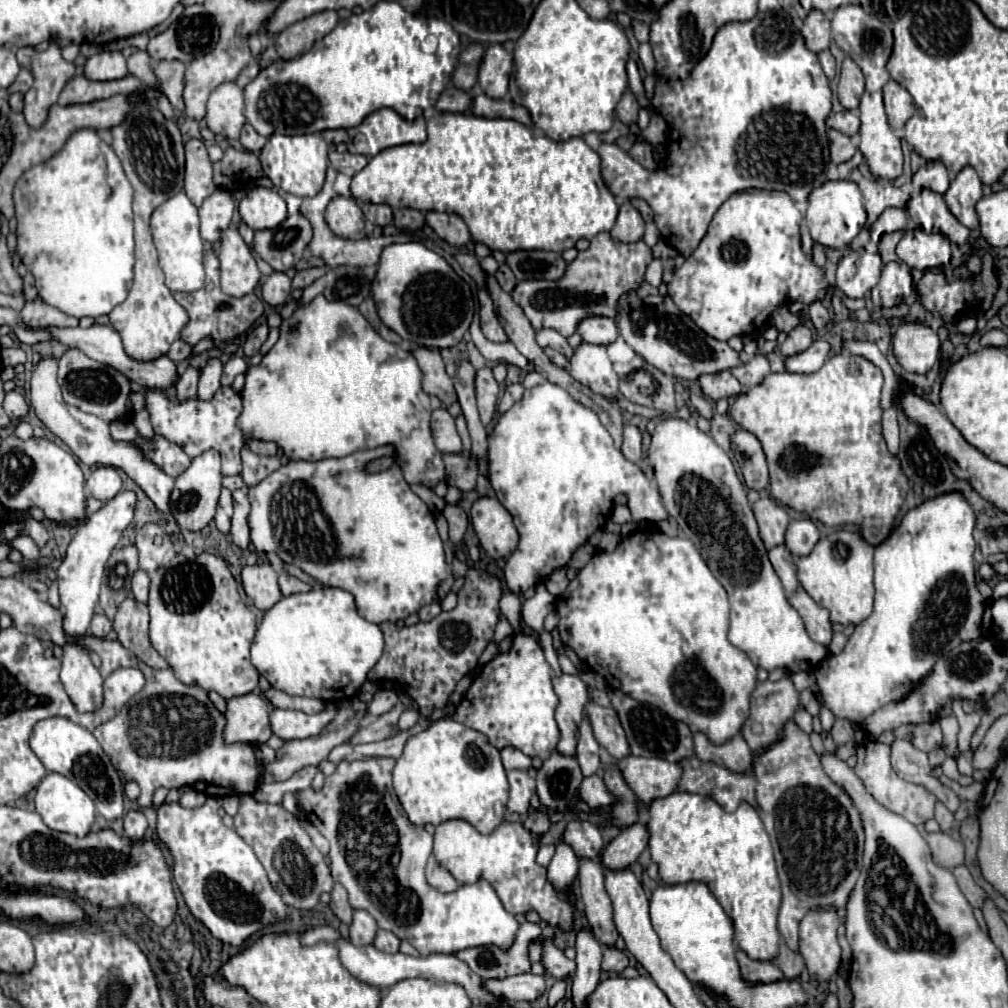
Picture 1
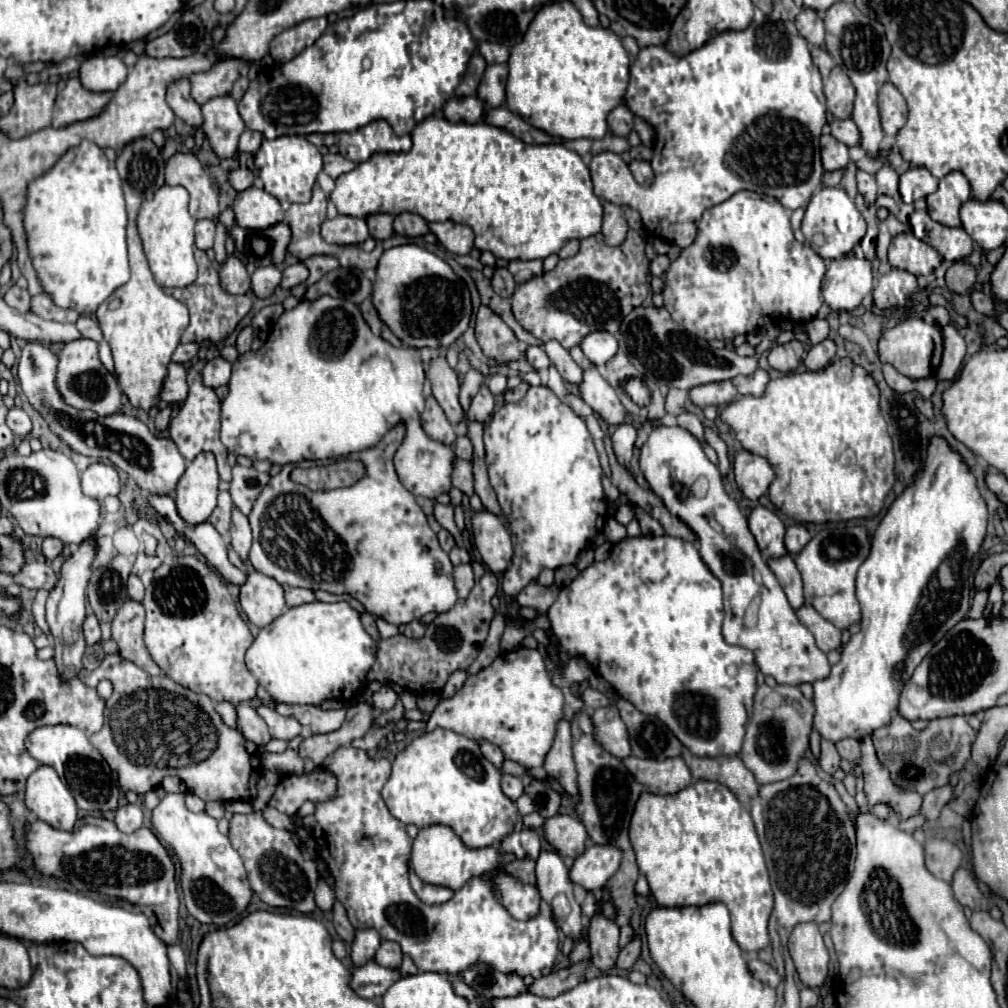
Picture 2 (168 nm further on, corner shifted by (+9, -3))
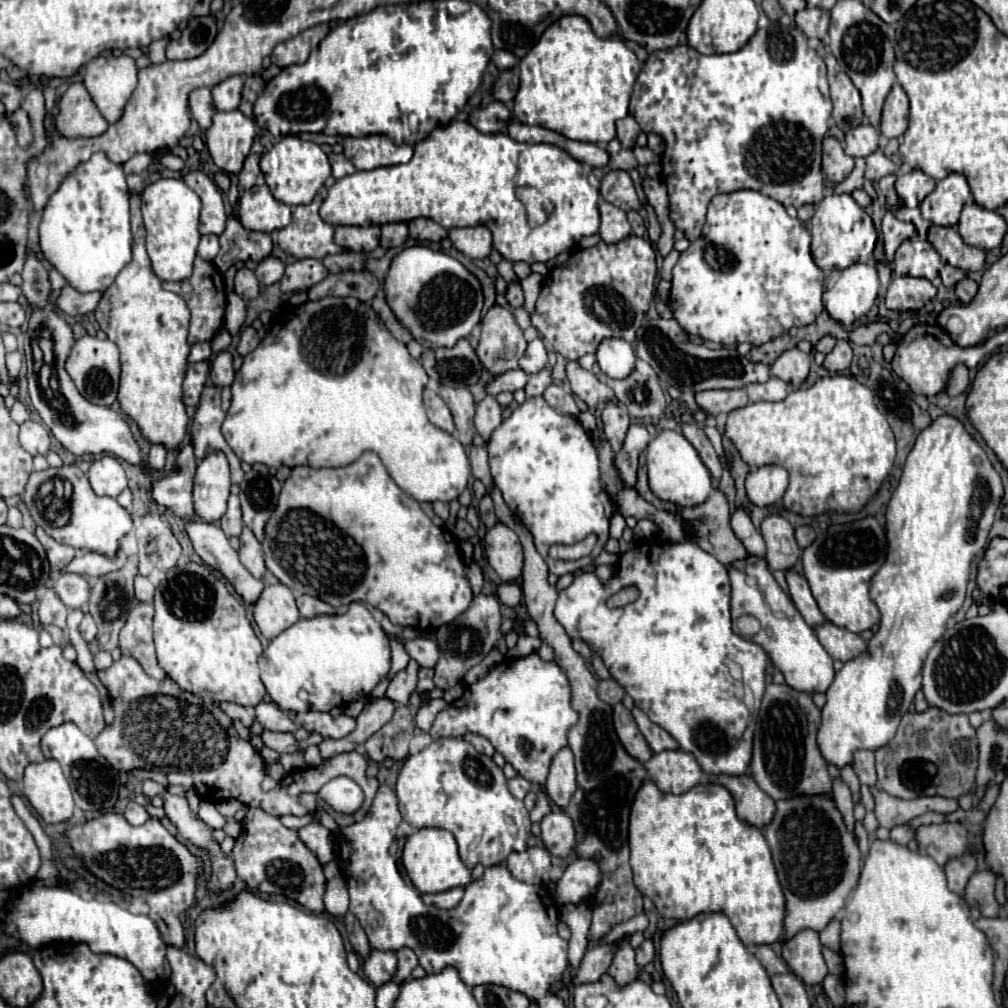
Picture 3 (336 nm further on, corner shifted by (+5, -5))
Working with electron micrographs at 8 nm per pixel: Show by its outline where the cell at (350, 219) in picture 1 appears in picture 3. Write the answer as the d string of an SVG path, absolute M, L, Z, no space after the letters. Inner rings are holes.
M338 225L334 229L334 239L336 239L336 245L340 245L340 247L344 247L348 251L370 253L372 249L378 247L380 227L378 225L370 225L370 227Z

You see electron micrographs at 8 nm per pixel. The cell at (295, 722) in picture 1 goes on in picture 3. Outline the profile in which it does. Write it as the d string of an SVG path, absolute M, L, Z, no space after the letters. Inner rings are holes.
M260 703L260 705L256 705L256 721L268 731L294 733L298 729L296 723L276 703Z

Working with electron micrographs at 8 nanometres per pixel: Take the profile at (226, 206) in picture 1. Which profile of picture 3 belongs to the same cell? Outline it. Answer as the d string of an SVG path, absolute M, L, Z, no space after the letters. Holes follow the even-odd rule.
M204 235L200 239L200 245L198 245L198 255L206 261L212 261L220 251L220 245L218 245L218 237L216 235Z

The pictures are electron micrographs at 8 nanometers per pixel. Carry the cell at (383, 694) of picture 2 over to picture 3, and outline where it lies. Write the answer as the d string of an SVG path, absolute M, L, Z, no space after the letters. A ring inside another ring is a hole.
M410 661L404 671L400 671L400 673L394 675L394 679L388 685L386 697L390 701L394 701L394 703L406 705L410 693L416 689L416 679L418 679L418 663Z

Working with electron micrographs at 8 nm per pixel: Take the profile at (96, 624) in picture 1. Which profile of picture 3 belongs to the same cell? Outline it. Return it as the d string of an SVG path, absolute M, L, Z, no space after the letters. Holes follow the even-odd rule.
M86 613L84 619L82 619L82 623L80 623L80 635L82 635L84 641L88 641L88 643L92 643L94 637L96 637L96 623L94 623L94 619L92 619L90 613Z

